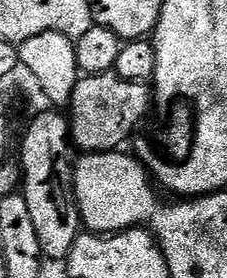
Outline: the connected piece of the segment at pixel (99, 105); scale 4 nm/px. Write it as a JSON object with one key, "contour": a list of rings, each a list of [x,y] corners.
{"contour":[[[113,72],[80,77],[69,107],[70,141],[83,152],[114,151],[140,129],[139,121],[152,106],[152,91],[142,82],[121,80]]]}

